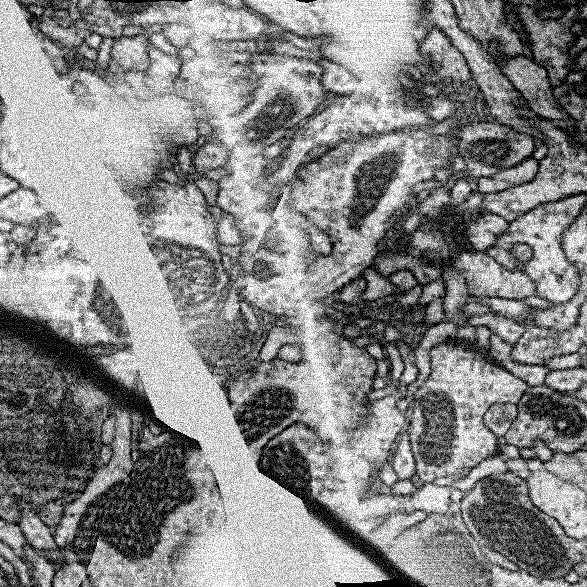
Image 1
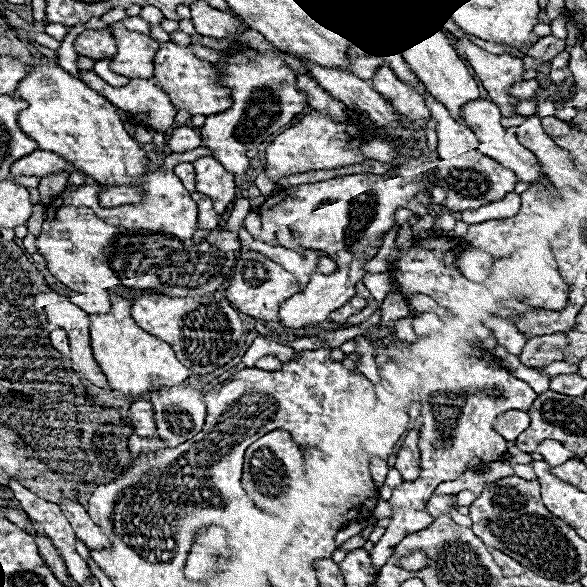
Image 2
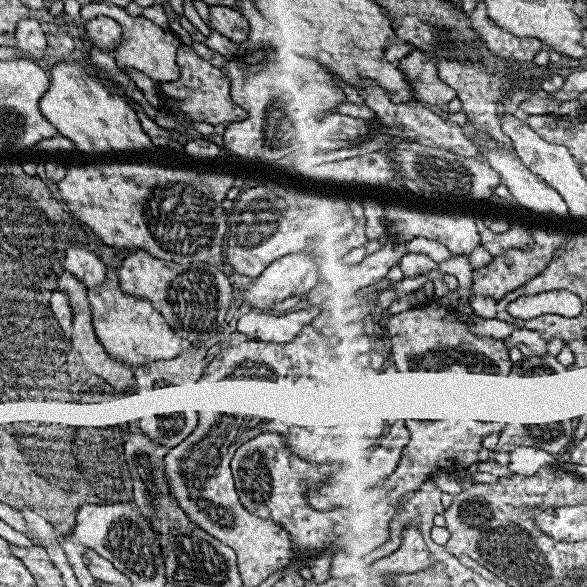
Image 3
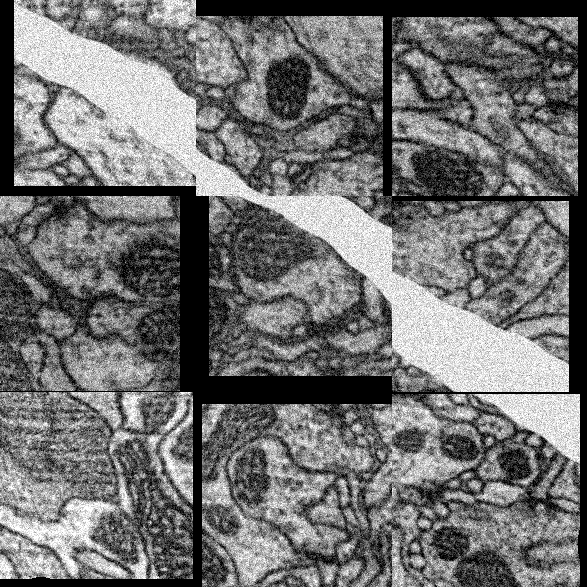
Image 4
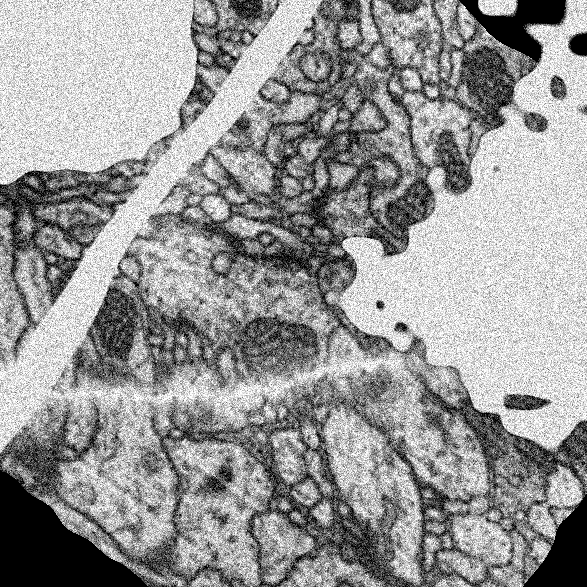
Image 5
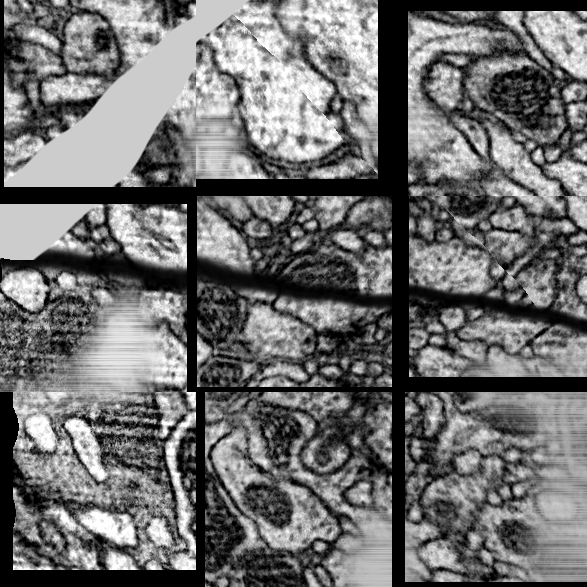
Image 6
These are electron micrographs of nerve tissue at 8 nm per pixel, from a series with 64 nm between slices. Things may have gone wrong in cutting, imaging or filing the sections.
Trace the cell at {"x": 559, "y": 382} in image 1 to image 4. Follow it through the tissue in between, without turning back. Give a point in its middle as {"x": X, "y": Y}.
{"x": 503, "y": 429}

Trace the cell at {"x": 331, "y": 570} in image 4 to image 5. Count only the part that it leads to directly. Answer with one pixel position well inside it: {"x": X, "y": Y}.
{"x": 397, "y": 92}

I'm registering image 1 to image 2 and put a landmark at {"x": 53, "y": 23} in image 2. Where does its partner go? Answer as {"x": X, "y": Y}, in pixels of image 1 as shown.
{"x": 87, "y": 32}

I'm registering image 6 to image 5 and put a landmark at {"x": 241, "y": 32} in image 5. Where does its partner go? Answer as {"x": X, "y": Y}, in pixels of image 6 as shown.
{"x": 506, "y": 506}

